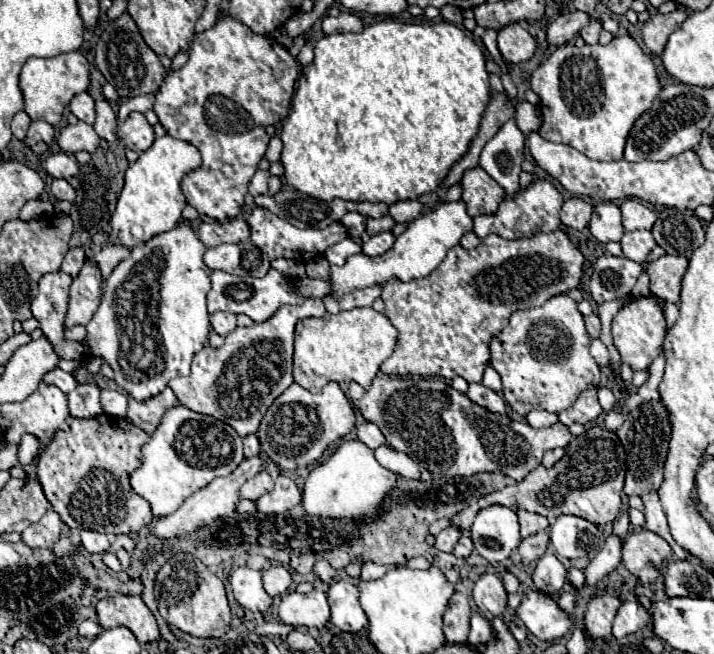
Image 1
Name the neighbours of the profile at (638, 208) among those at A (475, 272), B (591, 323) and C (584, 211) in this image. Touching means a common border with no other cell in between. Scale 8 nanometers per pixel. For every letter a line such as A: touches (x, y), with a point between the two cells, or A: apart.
A: apart
B: apart
C: apart

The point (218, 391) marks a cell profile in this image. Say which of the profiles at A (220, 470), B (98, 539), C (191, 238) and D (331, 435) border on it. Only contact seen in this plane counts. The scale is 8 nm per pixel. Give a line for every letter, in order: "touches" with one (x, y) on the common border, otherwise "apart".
A: touches (214, 418)
B: apart
C: touches (189, 367)
D: touches (269, 406)

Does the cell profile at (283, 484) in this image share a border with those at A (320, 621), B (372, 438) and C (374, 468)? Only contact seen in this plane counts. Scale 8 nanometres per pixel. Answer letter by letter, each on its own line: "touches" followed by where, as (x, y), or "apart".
A: apart
B: apart
C: touches (301, 495)

